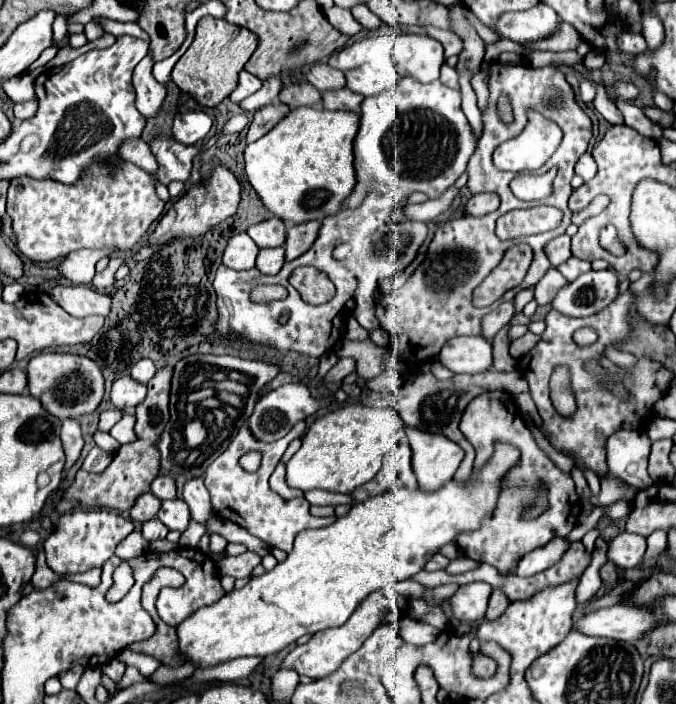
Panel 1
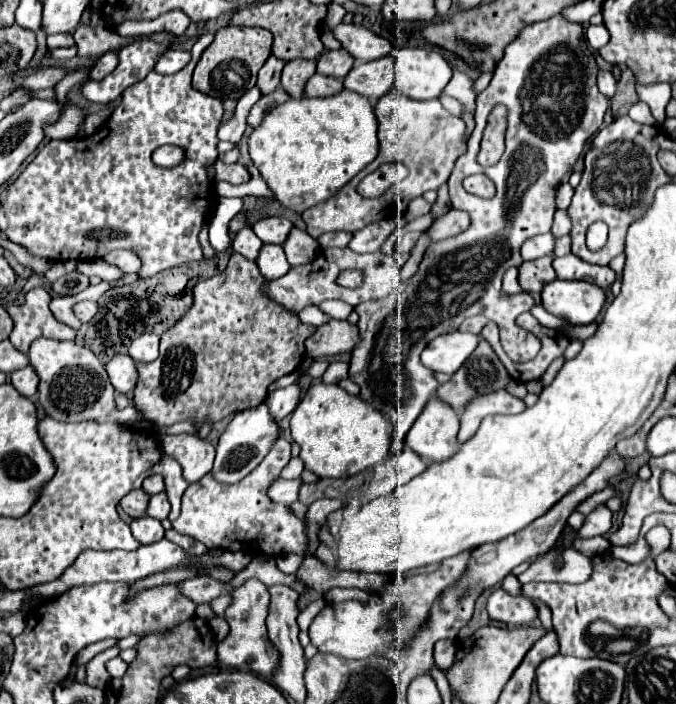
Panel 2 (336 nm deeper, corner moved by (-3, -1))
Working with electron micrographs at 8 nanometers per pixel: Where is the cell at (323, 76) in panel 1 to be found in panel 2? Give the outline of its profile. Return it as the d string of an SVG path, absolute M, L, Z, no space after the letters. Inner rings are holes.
M339 48L339 50L325 50L317 58L317 72L323 76L333 76L333 78L345 78L345 74L353 68L355 58Z

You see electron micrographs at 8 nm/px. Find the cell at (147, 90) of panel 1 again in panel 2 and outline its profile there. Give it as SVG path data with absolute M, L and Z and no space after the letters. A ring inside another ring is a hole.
M169 50L155 66L155 72L163 72L163 74L171 74L171 72L179 72L181 68L185 68L185 64L189 62L191 54L185 50Z

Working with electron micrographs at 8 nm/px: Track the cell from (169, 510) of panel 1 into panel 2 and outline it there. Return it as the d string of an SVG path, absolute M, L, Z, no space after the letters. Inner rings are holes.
M159 492L157 496L151 496L149 506L147 506L147 514L151 518L165 520L167 514L169 514L169 510L171 510L171 506L169 506L169 500L167 500L167 494L165 492Z

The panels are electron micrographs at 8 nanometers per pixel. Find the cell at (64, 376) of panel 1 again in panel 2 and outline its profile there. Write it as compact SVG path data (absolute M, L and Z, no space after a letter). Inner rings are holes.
M37 338L29 348L29 362L41 378L39 404L51 418L57 418L61 422L81 422L81 420L113 422L113 418L117 418L117 422L121 424L143 420L135 404L131 404L125 410L117 410L115 390L107 378L105 366L97 360L97 356L89 348L77 346L75 342Z

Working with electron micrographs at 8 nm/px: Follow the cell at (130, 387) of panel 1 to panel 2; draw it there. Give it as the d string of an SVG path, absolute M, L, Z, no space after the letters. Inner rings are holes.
M115 354L107 364L105 370L109 380L117 392L131 392L137 382L137 366L129 354Z

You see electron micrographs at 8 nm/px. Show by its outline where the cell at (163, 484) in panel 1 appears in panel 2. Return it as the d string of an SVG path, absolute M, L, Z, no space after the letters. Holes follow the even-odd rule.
M153 474L153 476L145 478L145 482L143 482L143 490L145 490L147 494L159 494L159 492L163 492L163 490L165 490L163 476L159 476L159 474Z

